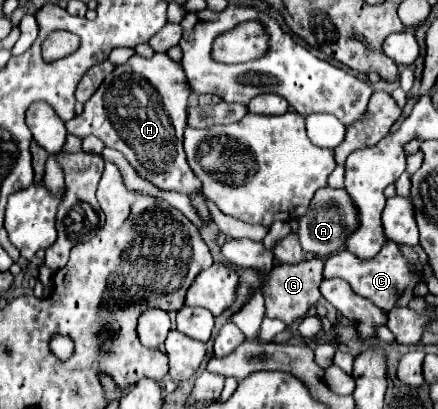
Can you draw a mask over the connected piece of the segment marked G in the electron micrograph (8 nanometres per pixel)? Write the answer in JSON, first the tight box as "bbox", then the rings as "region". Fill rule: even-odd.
{"bbox":[258,258,324,326],"region":[[[312,258],[298,264],[276,264],[270,272],[258,272],[264,284],[266,316],[278,318],[288,326],[304,318],[308,310],[314,308],[316,302],[322,298],[318,292],[318,286],[322,282],[322,266],[324,266],[324,258]]]}

